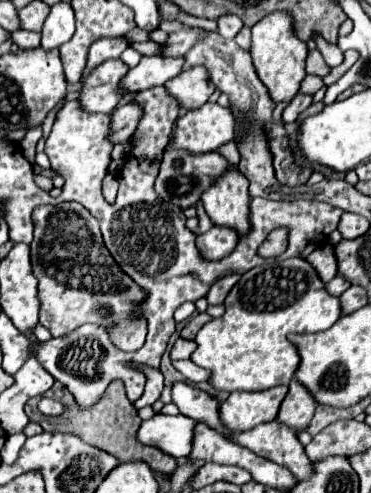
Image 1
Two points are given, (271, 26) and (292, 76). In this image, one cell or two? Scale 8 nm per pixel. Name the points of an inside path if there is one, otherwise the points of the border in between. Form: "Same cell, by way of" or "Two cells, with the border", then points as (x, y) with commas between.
Same cell, by way of (283, 61)

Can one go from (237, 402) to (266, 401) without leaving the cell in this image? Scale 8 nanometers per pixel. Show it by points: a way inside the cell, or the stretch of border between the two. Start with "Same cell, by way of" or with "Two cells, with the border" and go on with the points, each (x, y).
Same cell, by way of (251, 403)

